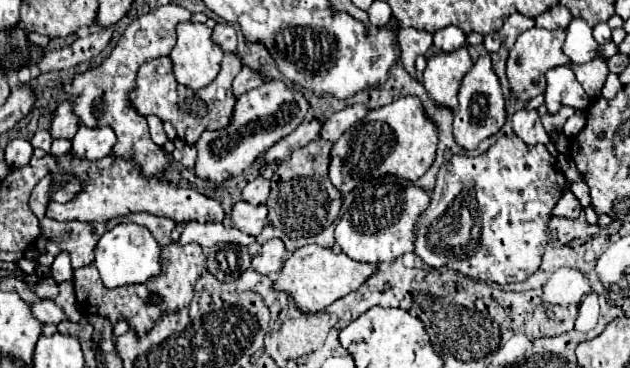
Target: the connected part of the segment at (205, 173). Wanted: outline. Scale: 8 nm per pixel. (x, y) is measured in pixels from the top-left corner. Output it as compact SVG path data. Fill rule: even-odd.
M265 81L261 87L243 93L237 99L233 119L229 127L221 131L205 131L197 141L197 163L195 173L201 179L223 183L247 169L259 155L263 155L271 145L289 135L305 119L309 103L301 91L285 81Z

